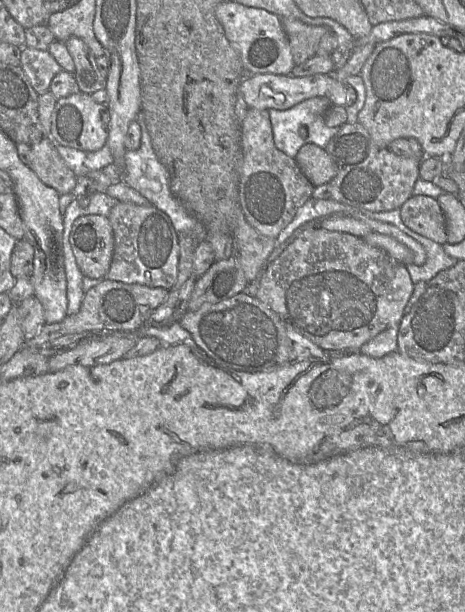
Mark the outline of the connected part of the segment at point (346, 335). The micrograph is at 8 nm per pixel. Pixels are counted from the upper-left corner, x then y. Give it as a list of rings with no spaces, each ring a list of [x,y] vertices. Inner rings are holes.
[[[311,229],[303,231],[288,247],[267,267],[262,276],[255,297],[266,304],[271,310],[292,329],[300,333],[311,342],[326,351],[356,350],[360,353],[363,344],[374,338],[380,332],[400,324],[405,308],[413,294],[415,284],[406,267],[391,257],[384,250],[371,246],[362,238],[343,232],[328,231],[325,229]]]

